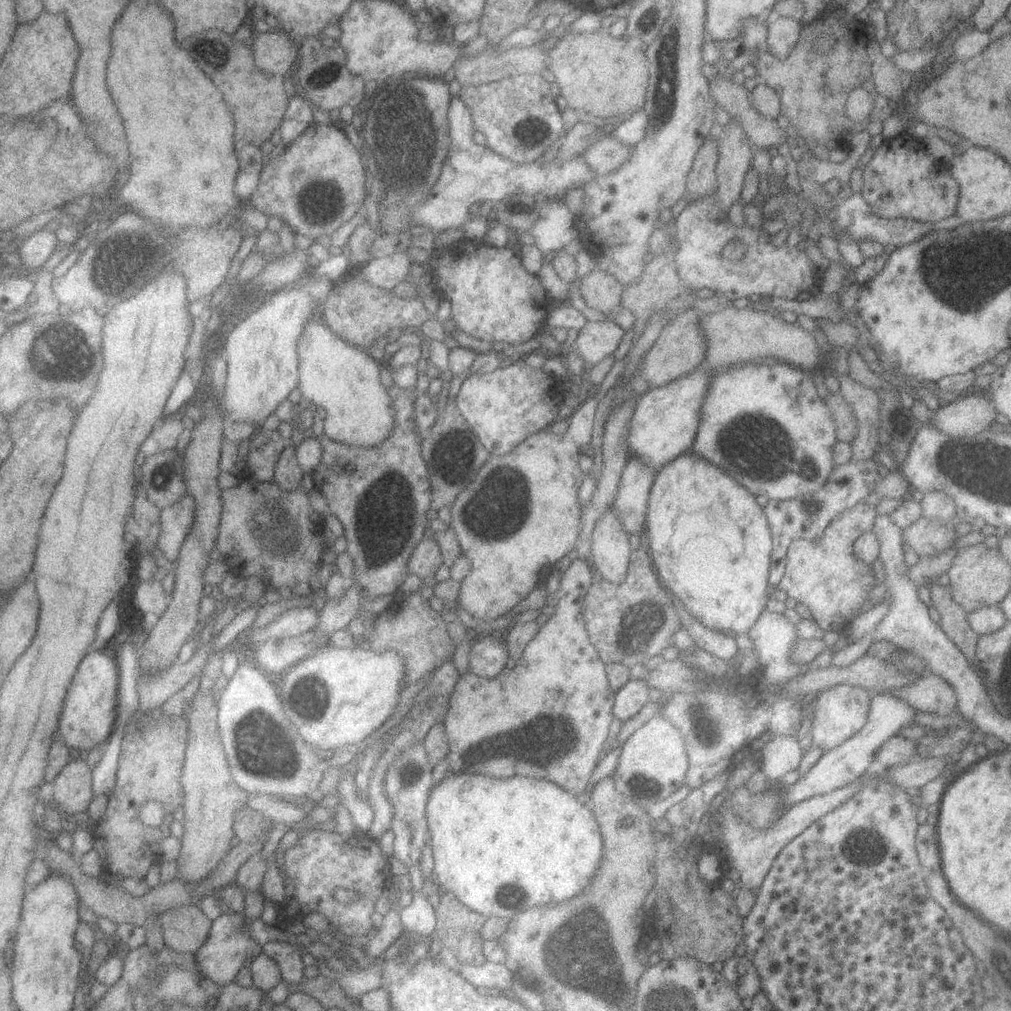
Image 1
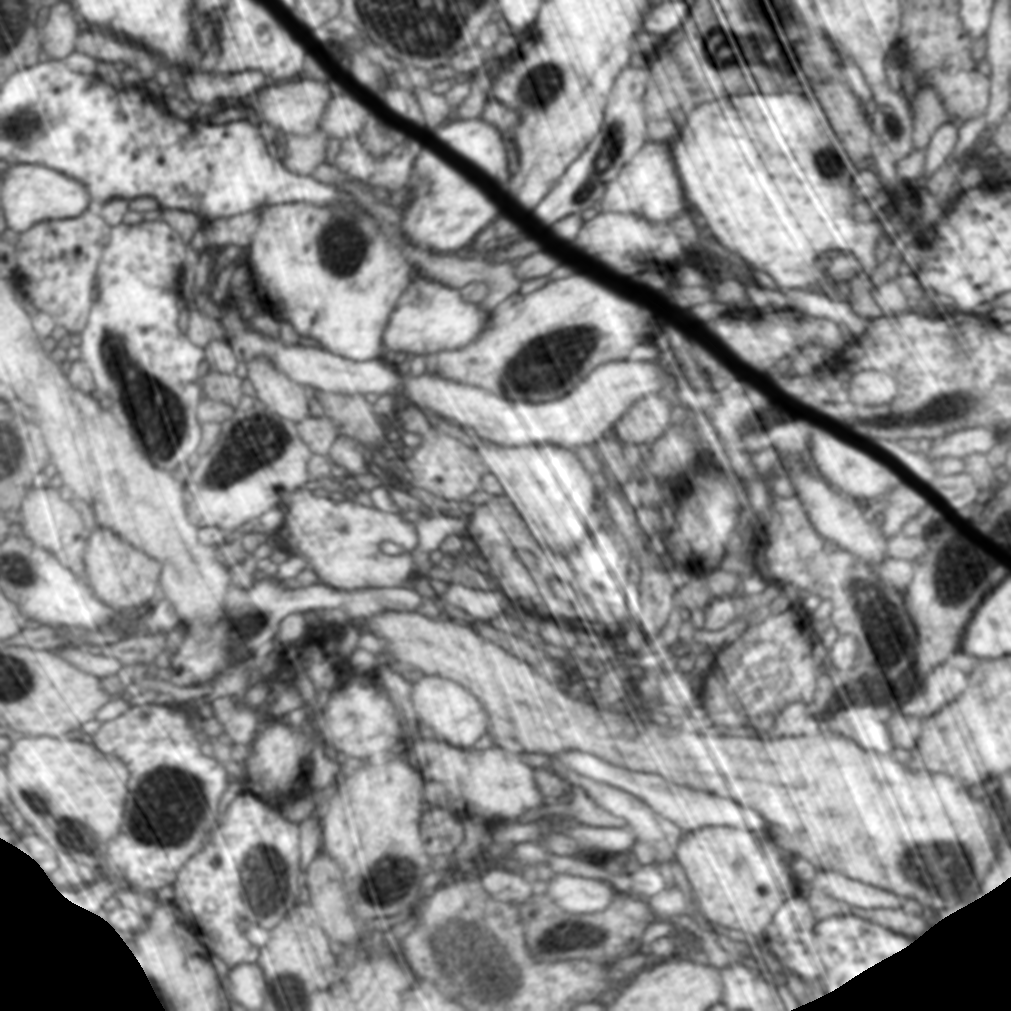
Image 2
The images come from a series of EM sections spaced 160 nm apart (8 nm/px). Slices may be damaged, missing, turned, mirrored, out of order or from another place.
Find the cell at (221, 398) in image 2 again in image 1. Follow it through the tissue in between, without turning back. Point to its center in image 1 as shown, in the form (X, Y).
(659, 284)

